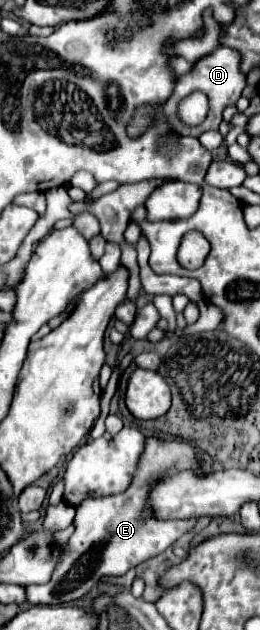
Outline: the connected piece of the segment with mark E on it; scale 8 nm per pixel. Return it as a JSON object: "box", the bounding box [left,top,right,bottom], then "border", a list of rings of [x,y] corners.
{"box":[27,437,201,605],"border":[[[155,437],[147,439],[147,449],[141,457],[137,475],[125,493],[99,497],[99,499],[85,499],[77,507],[77,515],[73,521],[75,531],[61,549],[59,565],[55,567],[51,581],[47,581],[45,585],[29,585],[27,603],[29,605],[61,605],[61,603],[81,599],[101,577],[125,575],[131,567],[171,547],[183,533],[193,529],[195,519],[157,521],[153,517],[143,517],[147,495],[151,491],[151,485],[157,479],[161,479],[163,473],[167,475],[173,469],[181,471],[181,469],[195,469],[195,467],[197,471],[201,469],[193,443],[189,441],[167,443]]]}

